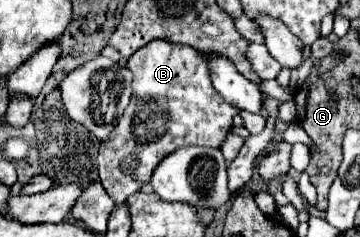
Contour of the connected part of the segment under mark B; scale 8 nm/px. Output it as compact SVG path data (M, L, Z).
M164 40L150 42L150 44L146 44L144 48L140 48L138 52L134 52L132 58L128 58L128 70L132 72L132 98L130 98L130 104L128 104L128 108L124 110L124 114L120 116L120 120L118 120L116 128L112 130L112 134L110 134L104 142L100 142L100 152L98 152L98 172L102 174L102 186L104 186L104 190L108 192L108 196L110 196L116 204L126 202L130 194L138 192L138 188L140 188L142 182L150 182L150 176L152 176L152 172L156 170L156 166L164 160L164 156L172 154L176 148L180 148L180 146L214 146L214 148L220 148L222 142L226 140L230 128L232 128L232 118L238 114L238 108L226 104L226 102L222 100L222 96L214 90L212 78L210 78L208 60L202 56L200 50L196 50L196 48L192 48L192 46L172 44L172 42L164 42Z

